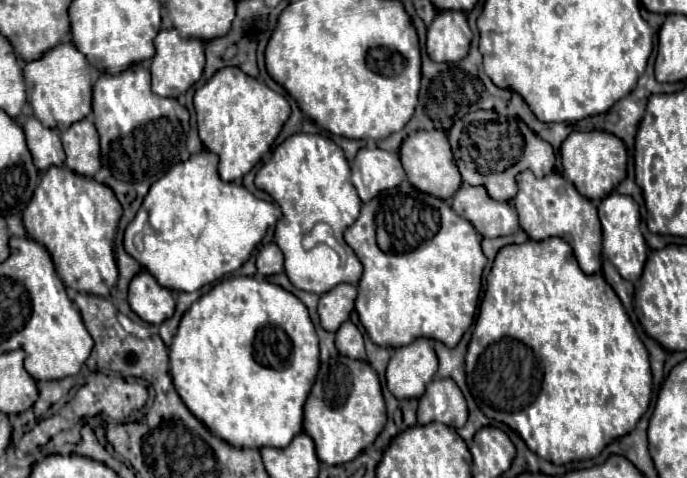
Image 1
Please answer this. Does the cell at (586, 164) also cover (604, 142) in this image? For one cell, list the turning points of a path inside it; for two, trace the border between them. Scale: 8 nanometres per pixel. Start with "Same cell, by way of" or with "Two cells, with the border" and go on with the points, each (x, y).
Same cell, by way of (595, 147)

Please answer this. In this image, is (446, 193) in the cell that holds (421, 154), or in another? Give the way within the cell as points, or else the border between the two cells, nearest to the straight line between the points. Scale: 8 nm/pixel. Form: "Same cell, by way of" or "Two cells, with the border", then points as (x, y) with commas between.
Same cell, by way of (435, 173)

